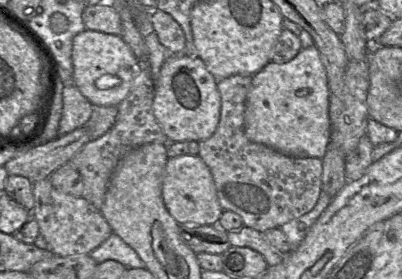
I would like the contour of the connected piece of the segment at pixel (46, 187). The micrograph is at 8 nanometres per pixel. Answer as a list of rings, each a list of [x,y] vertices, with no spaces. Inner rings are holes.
[[[49,179],[33,183],[33,196],[32,217],[38,223],[40,235],[46,240],[48,250],[54,255],[61,257],[87,255],[113,233],[100,210],[83,197],[58,191]]]

